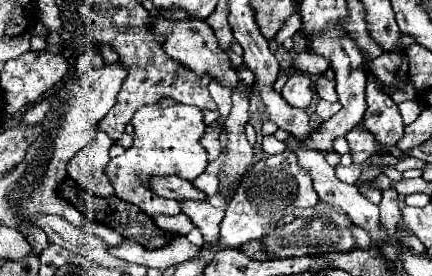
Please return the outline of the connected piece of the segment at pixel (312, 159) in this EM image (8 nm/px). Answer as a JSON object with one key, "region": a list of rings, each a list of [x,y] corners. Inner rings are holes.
{"region":[[[290,136],[290,138],[286,140],[286,146],[296,152],[300,166],[310,172],[310,176],[312,176],[312,180],[314,180],[314,190],[318,192],[320,200],[322,200],[322,202],[328,202],[328,204],[332,204],[332,206],[342,208],[342,210],[354,220],[356,226],[360,226],[360,228],[364,226],[366,232],[370,234],[372,244],[376,244],[376,240],[388,240],[388,236],[384,236],[384,232],[382,232],[382,228],[380,228],[380,212],[378,212],[378,206],[372,204],[370,200],[366,200],[366,198],[358,192],[356,186],[340,182],[340,180],[336,178],[336,174],[334,174],[334,168],[324,160],[324,154],[322,154],[322,152],[314,152],[314,150],[302,148],[300,144],[302,144],[302,142],[300,142],[298,138],[294,138],[294,136]]]}

